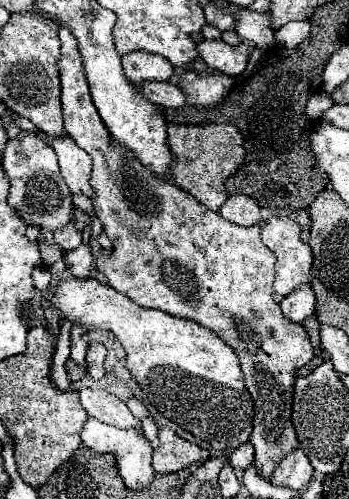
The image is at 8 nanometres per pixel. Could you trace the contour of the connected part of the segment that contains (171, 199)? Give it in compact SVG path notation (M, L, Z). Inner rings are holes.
M61 27L61 59L57 63L61 77L61 103L67 135L89 153L93 159L91 187L95 189L93 207L103 223L103 231L113 243L111 257L95 257L95 265L107 277L109 285L119 293L127 295L131 301L161 309L169 315L197 321L199 325L217 333L239 357L241 371L245 373L245 387L249 389L255 401L253 415L253 433L251 443L255 447L255 467L269 479L275 471L275 465L281 457L291 453L299 443L291 423L291 401L293 401L293 383L295 371L313 359L311 341L299 323L291 323L283 317L279 305L273 301L273 281L275 281L275 255L261 241L261 227L239 227L231 221L225 221L219 213L209 211L205 205L199 205L195 197L183 189L171 185L169 181L155 179L127 149L113 145L111 137L99 113L91 101L83 59L77 49L73 33Z

